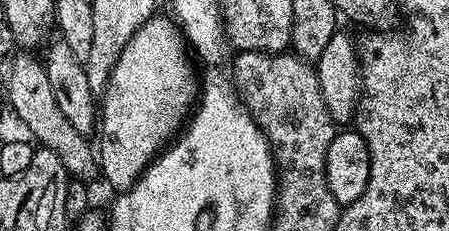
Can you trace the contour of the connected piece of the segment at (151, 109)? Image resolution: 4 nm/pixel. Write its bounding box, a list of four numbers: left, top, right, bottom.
[97,16,199,192]

